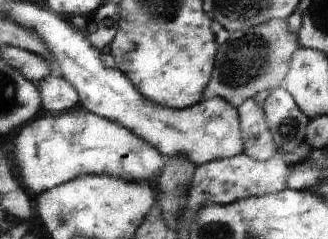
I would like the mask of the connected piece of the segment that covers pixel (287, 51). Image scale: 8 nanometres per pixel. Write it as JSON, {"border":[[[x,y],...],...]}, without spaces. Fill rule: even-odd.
{"border":[[[287,19],[269,20],[265,24],[243,28],[239,32],[232,32],[231,36],[221,44],[220,50],[217,51],[217,68],[214,72],[213,80],[205,91],[204,98],[223,98],[225,102],[229,102],[229,104],[238,108],[245,100],[253,99],[257,92],[277,89],[281,82],[285,80],[287,72],[289,72],[289,64],[291,64],[293,52],[299,47],[298,34],[289,30]]]}

